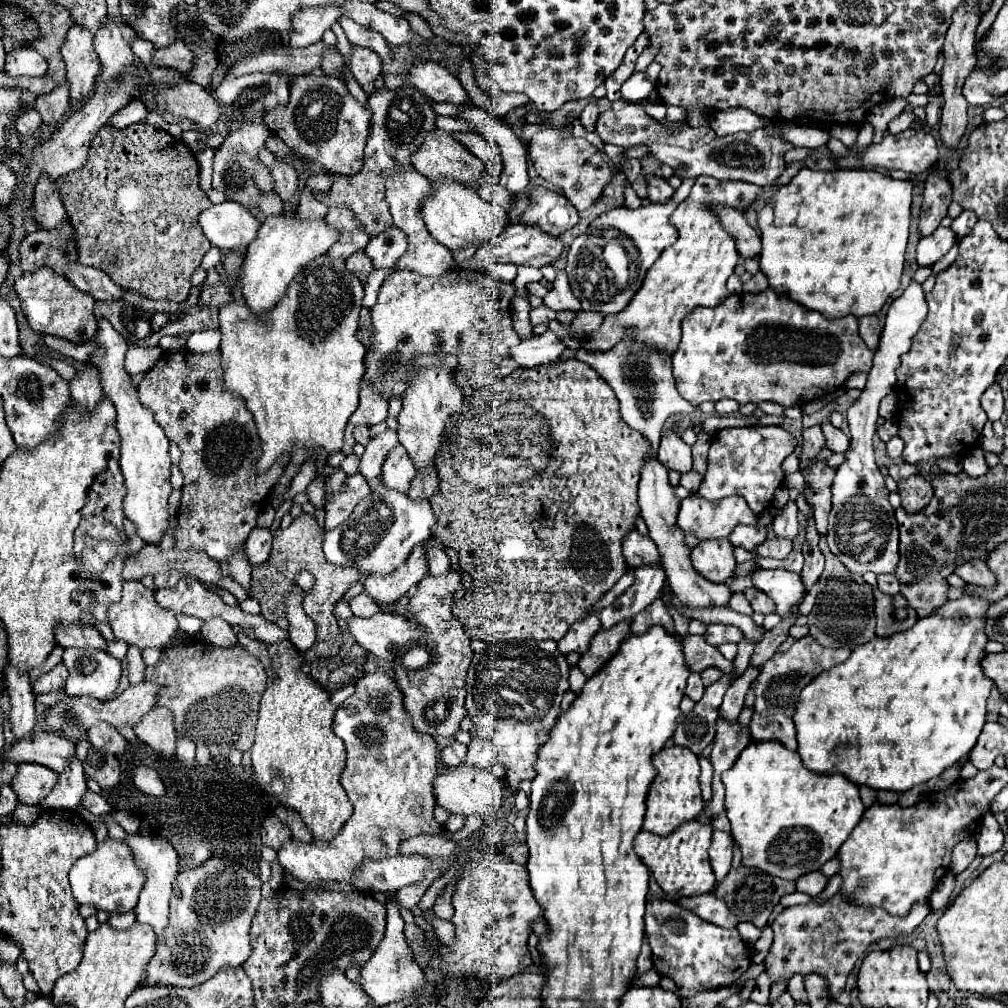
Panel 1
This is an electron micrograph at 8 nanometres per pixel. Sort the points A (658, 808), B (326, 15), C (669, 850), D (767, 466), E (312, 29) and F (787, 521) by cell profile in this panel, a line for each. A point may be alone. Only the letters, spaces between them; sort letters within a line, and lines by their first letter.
A
B E
C
D
F

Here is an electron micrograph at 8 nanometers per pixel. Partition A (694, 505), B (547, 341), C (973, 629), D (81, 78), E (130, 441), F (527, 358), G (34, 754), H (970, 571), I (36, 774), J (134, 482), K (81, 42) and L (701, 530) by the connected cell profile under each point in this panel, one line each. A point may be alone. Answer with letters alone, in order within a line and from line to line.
A L
B F
C
D K
E J
G
H
I

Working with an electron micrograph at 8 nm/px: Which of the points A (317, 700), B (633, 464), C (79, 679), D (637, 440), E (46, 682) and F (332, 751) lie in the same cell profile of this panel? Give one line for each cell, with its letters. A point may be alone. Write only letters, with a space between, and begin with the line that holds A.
A F
B D
C
E

